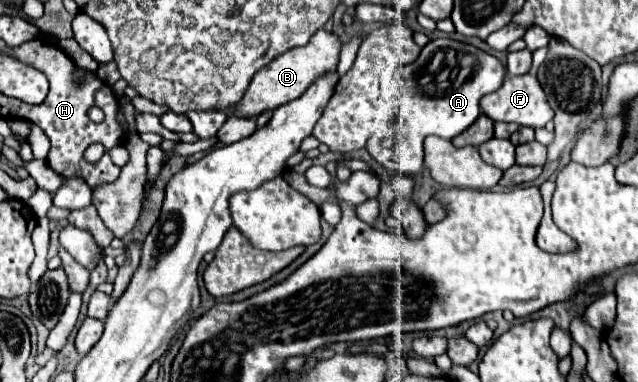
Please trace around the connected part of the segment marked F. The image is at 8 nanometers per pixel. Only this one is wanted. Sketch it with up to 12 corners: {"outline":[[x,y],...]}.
{"outline":[[532,75],[480,101],[492,121],[544,127],[554,111]]}

